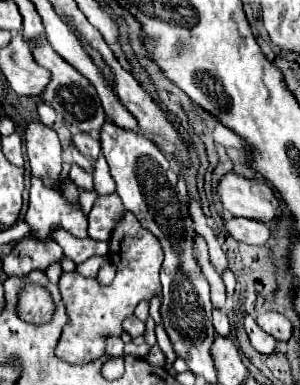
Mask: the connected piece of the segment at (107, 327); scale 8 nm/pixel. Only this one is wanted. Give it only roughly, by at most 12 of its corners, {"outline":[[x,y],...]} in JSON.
{"outline":[[128,211],[111,237],[112,285],[62,273],[56,355],[102,357],[136,305],[162,293],[164,251]]}

